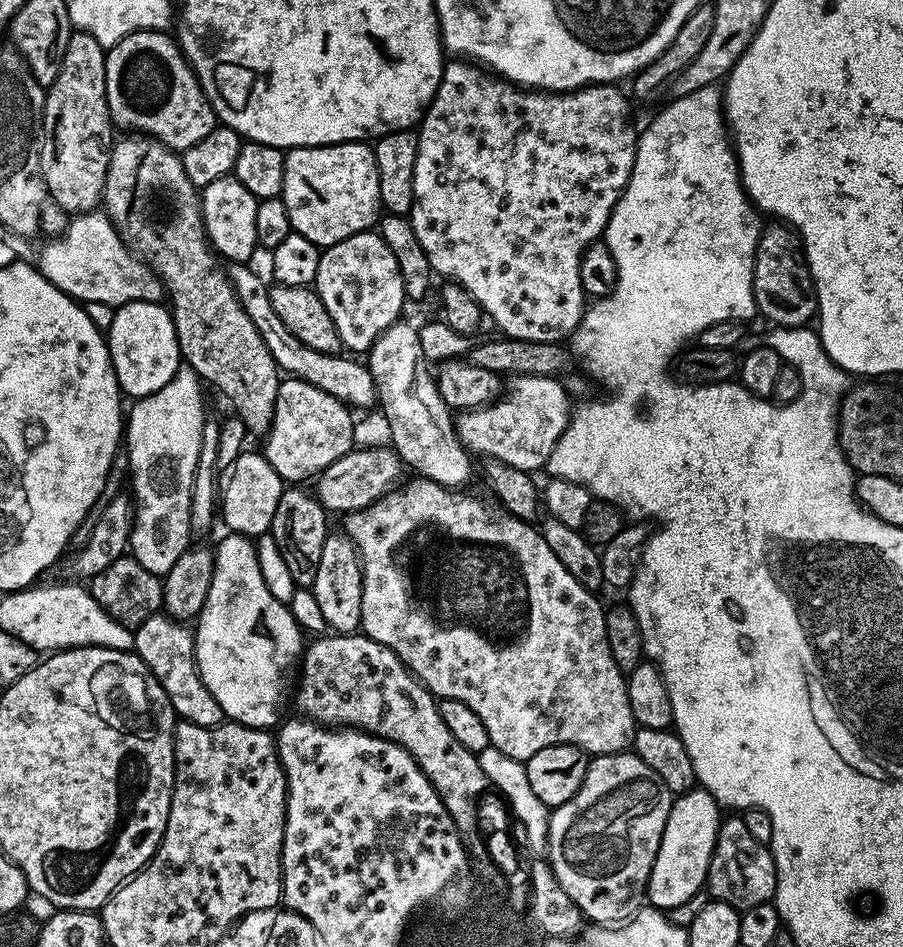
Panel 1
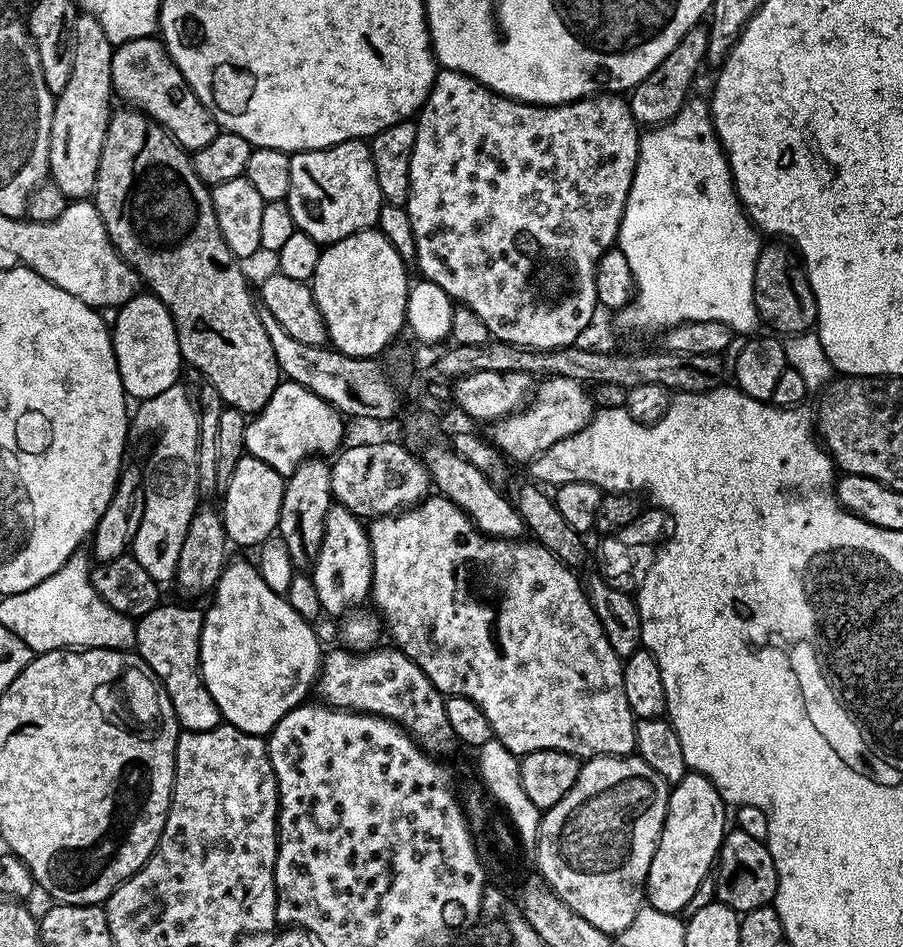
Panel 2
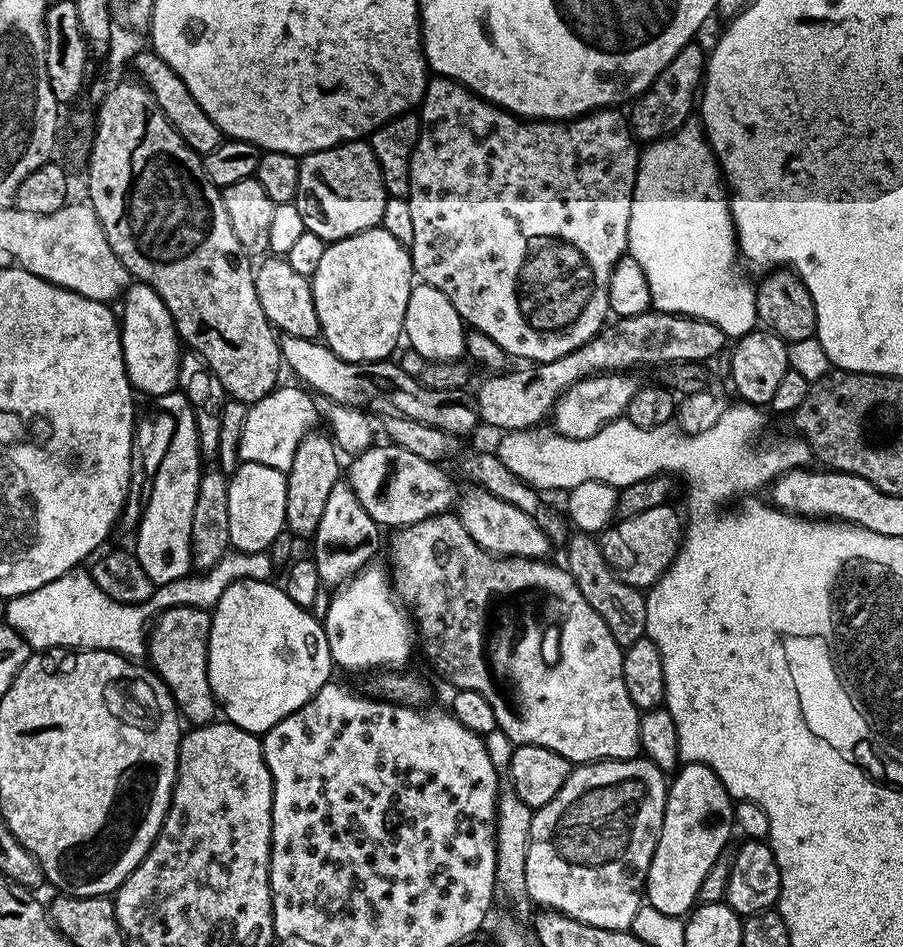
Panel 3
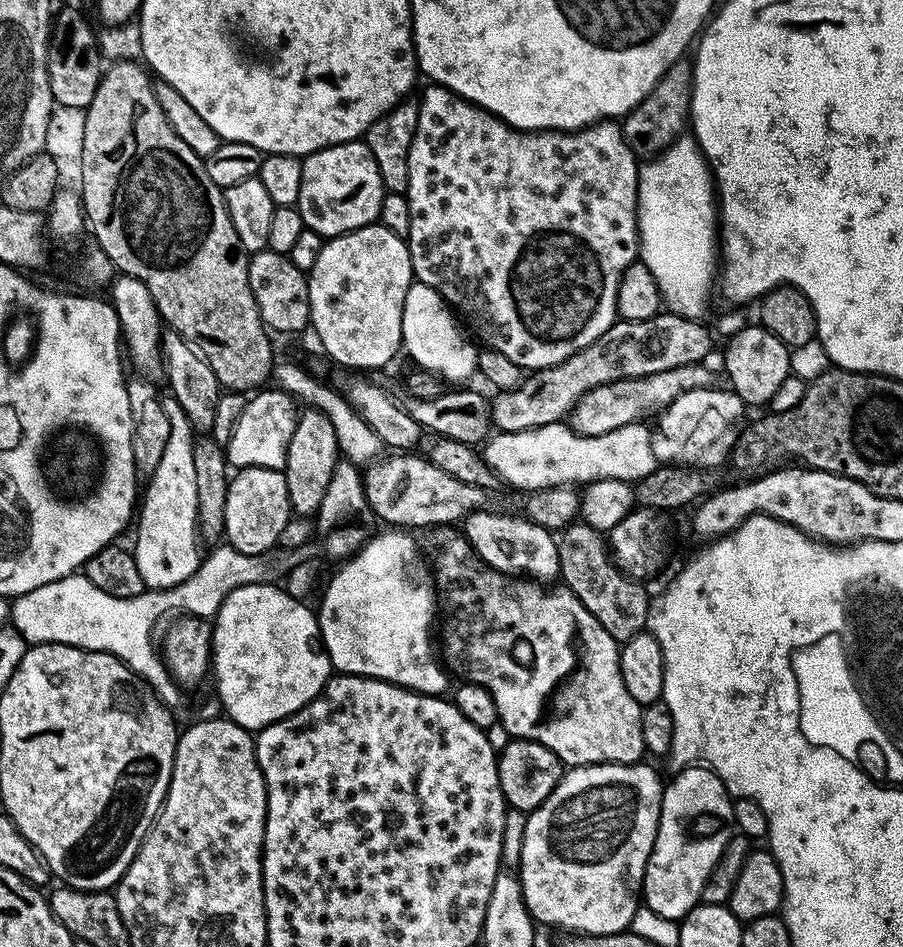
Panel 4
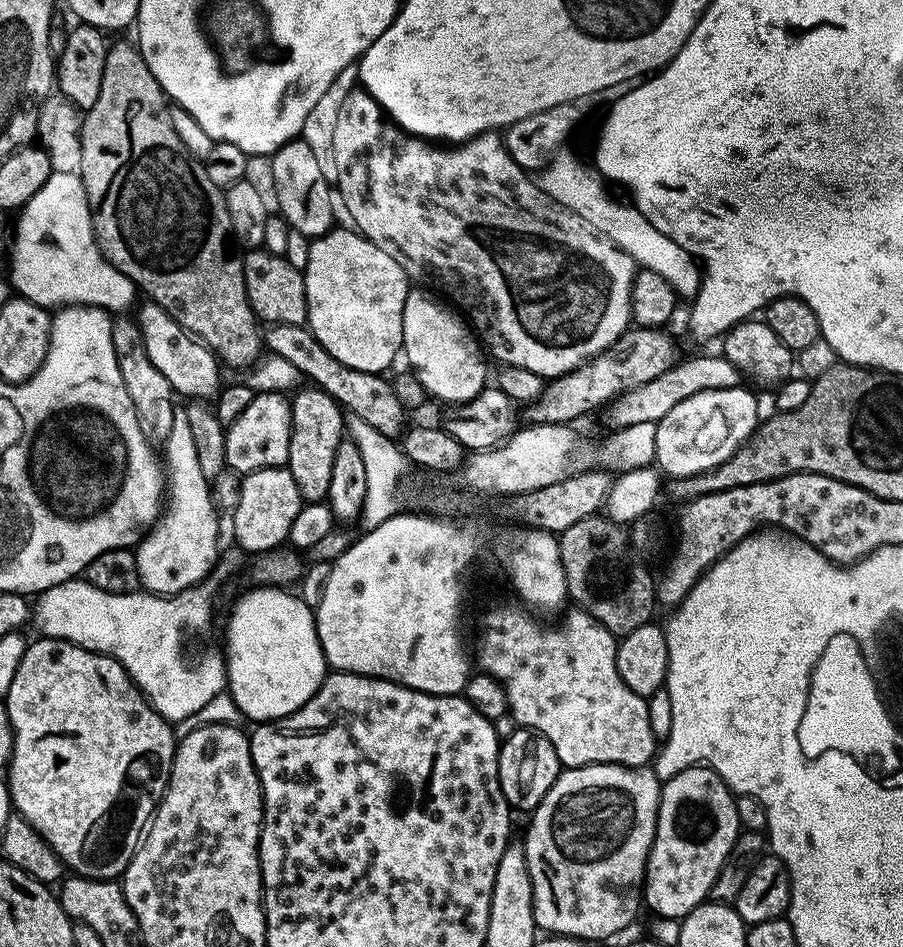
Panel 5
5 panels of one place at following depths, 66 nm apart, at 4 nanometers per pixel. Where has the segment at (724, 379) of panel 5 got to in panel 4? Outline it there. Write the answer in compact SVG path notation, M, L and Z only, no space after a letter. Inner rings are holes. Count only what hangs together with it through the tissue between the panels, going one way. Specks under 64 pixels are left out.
M704 362L674 366L674 370L662 370L658 374L619 380L618 382L610 382L606 386L598 386L598 390L586 394L574 406L570 417L573 428L571 431L587 438L610 434L627 424L643 421L643 416L648 416L651 412L653 414L659 413L683 392L713 387L714 380L712 380L712 372L707 368L708 366Z

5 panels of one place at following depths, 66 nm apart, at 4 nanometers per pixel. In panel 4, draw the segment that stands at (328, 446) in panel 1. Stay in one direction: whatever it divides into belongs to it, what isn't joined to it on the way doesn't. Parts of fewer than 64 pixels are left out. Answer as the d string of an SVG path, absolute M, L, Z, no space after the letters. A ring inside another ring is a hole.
M266 390L257 391L245 403L242 414L232 431L230 442L226 445L226 459L233 469L278 468L283 470L286 466L287 447L290 444L291 435L294 434L298 404L291 396L279 390L264 391Z

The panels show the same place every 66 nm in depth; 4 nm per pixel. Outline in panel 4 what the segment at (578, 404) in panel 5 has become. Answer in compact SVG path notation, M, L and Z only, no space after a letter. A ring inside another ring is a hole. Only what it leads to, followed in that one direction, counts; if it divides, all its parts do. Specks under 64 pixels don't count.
M661 314L642 322L617 319L616 323L590 346L570 354L558 366L533 371L522 386L496 392L490 400L492 428L502 432L532 432L548 428L560 419L571 417L574 406L586 394L610 382L642 378L674 366L686 366L707 361L712 352L712 336L696 318Z

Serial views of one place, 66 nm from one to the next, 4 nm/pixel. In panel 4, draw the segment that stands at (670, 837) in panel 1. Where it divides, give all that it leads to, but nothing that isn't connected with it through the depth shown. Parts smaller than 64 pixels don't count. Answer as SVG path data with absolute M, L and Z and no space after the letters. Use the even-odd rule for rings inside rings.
M707 766L681 768L675 775L676 777L669 784L667 781L662 788L658 834L654 838L654 850L650 850L650 858L646 862L642 900L650 910L654 910L654 914L662 914L662 918L679 922L688 915L690 909L700 903L702 886L706 886L710 870L714 870L718 858L722 858L728 840L734 834L734 821L733 797L711 768Z

